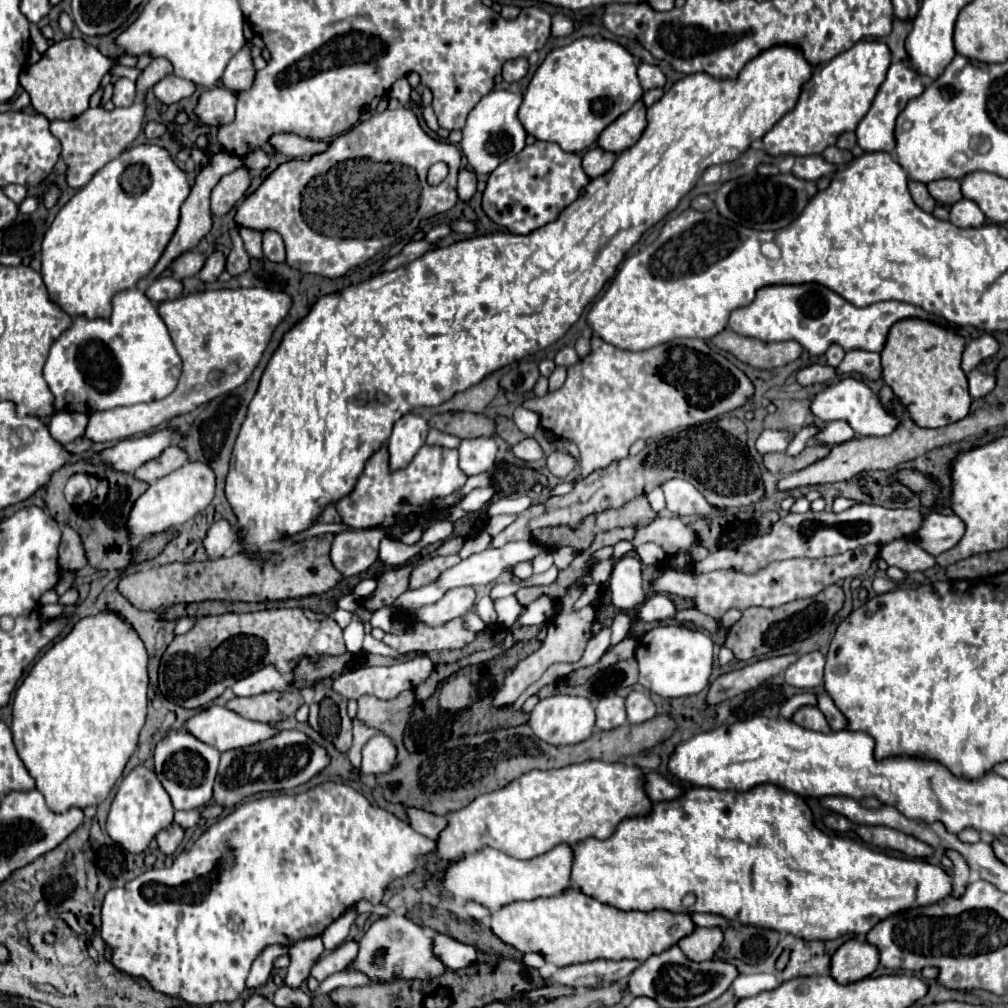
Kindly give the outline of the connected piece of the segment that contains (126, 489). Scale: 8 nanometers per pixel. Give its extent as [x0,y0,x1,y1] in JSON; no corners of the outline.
[46,459,148,571]

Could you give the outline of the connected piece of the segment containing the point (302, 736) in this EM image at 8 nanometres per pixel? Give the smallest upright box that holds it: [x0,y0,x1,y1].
[214,731,328,807]

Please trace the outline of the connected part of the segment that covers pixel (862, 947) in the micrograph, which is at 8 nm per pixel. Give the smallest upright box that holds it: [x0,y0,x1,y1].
[830,939,880,983]

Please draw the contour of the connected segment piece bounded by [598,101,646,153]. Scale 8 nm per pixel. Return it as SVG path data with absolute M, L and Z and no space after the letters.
M638 101L628 113L620 115L598 137L598 147L610 153L622 153L632 147L646 129L646 107Z

